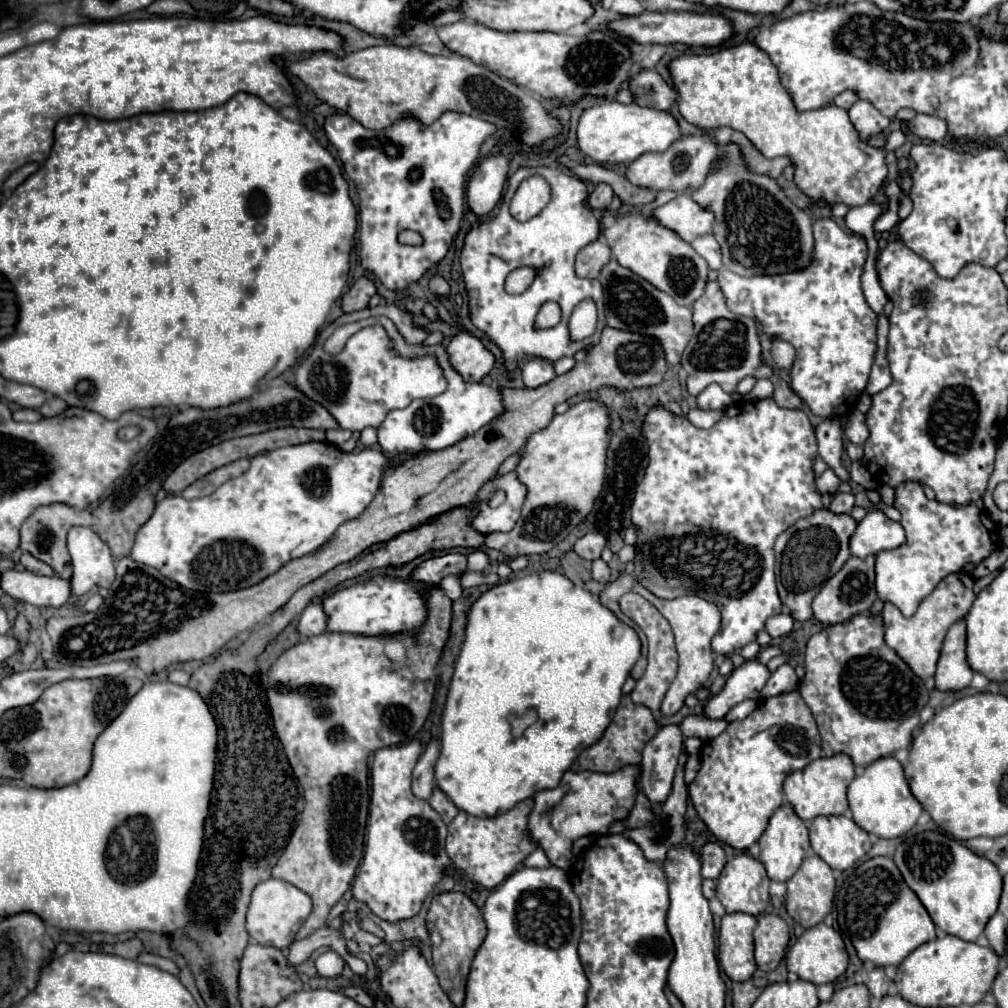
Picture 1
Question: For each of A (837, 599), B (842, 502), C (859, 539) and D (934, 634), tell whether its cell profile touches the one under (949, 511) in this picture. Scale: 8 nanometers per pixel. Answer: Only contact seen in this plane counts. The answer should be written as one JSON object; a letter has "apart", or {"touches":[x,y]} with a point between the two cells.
{"A":{"touches":[875,577]},"B":"apart","C":{"touches":[897,546]},"D":{"touches":[920,601]}}

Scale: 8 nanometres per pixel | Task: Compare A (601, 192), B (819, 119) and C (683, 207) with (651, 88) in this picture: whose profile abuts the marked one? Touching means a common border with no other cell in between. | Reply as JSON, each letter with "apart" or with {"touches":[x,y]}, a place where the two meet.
{"A":"apart","B":{"touches":[676,91]},"C":"apart"}

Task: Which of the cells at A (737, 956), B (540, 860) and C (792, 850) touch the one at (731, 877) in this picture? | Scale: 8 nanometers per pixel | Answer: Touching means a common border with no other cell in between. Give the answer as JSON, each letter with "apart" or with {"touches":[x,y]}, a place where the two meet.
{"A":{"touches":[742,912]},"B":"apart","C":{"touches":[764,866]}}

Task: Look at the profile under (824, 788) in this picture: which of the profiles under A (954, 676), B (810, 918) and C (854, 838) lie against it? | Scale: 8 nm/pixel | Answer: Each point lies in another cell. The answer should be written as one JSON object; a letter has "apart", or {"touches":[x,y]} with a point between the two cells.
{"A":"apart","B":"apart","C":{"touches":[826,815]}}

